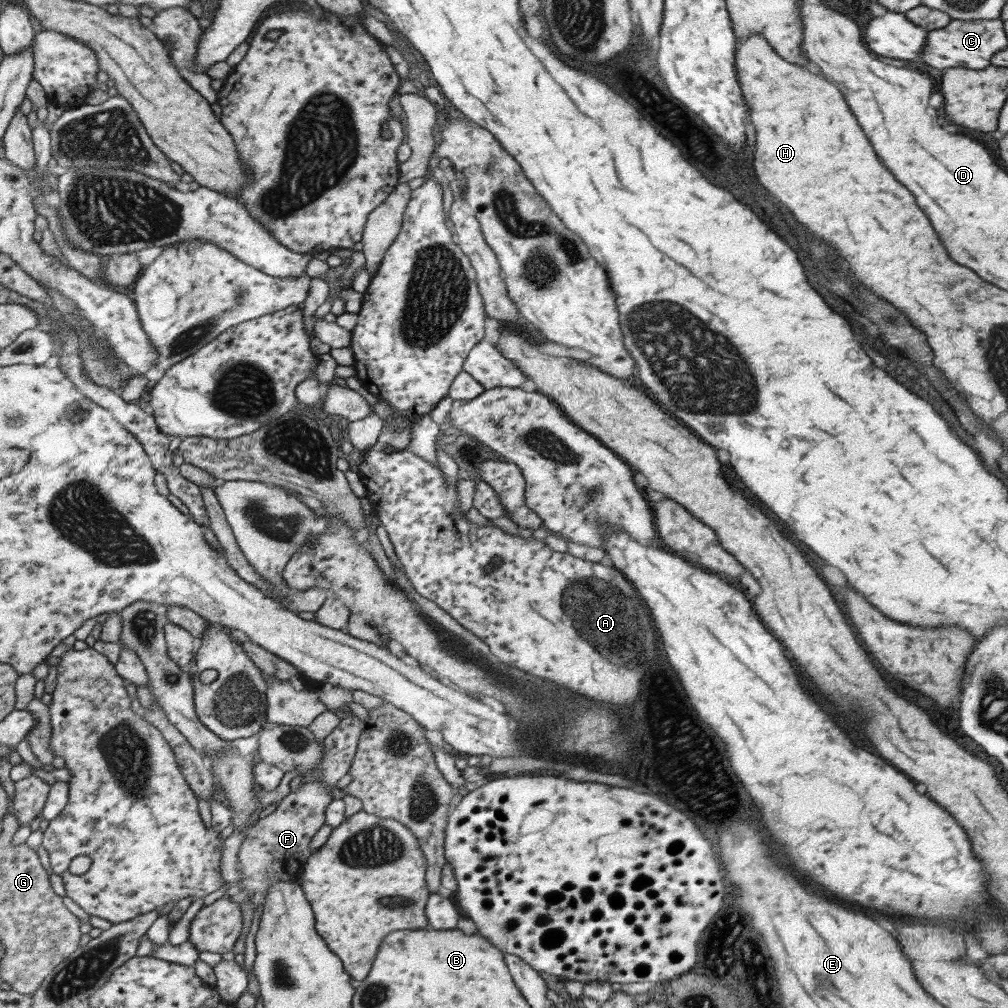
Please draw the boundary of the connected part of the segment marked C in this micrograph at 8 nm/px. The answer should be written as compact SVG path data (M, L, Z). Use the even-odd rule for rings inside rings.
M951 19L943 28L927 32L925 46L923 46L919 58L937 70L943 70L943 68L981 70L981 68L989 66L991 54L995 54L997 50L1007 46L1007 38L1005 38L1005 32L1001 26L999 20L963 21Z

